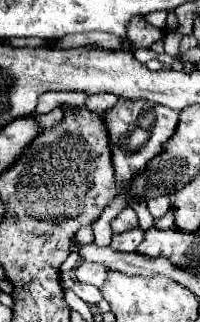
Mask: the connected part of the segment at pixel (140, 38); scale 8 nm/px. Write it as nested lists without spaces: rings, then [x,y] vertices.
[[[132,17],[130,19],[130,25],[128,25],[128,39],[134,47],[142,47],[142,49],[148,49],[154,41],[162,39],[164,37],[164,31],[148,25],[142,17]]]

